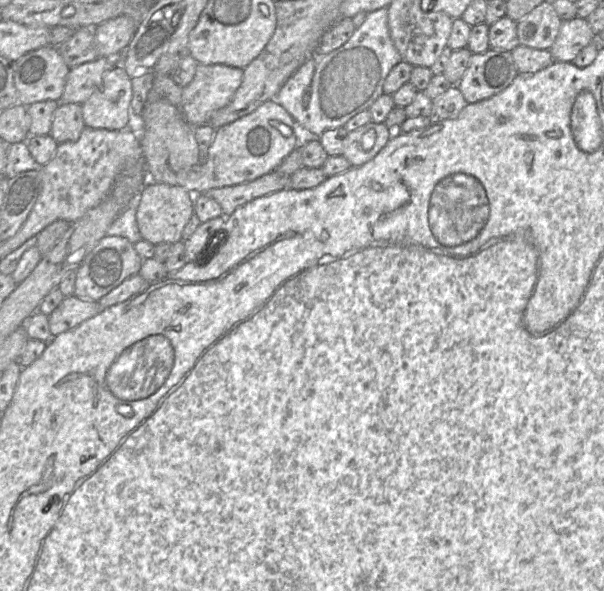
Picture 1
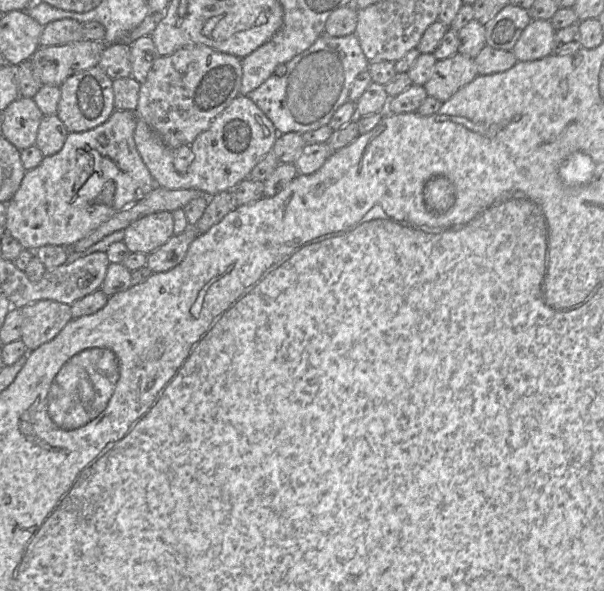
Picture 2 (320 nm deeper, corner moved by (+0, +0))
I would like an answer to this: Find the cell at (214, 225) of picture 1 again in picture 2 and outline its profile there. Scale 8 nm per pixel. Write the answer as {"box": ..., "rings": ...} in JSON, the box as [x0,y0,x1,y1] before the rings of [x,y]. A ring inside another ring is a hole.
{"box":[146,227,197,273],"rings":[[[189,227],[181,234],[172,235],[164,245],[147,255],[146,267],[153,273],[165,272],[176,267],[185,258],[197,235],[194,227]]]}

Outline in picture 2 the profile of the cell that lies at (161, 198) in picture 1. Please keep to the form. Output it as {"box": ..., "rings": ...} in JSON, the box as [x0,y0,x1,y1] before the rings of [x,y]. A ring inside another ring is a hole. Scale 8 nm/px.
{"box":[123,211,174,255],"rings":[[[160,211],[144,216],[124,230],[123,242],[131,253],[148,255],[174,235],[173,214]]]}

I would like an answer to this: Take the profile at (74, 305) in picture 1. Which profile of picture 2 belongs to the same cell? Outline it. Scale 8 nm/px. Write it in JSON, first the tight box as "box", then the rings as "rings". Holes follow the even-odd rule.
{"box":[21,300,73,351],"rings":[[[40,300],[21,308],[21,340],[28,351],[51,341],[73,318],[71,306],[53,300]]]}

